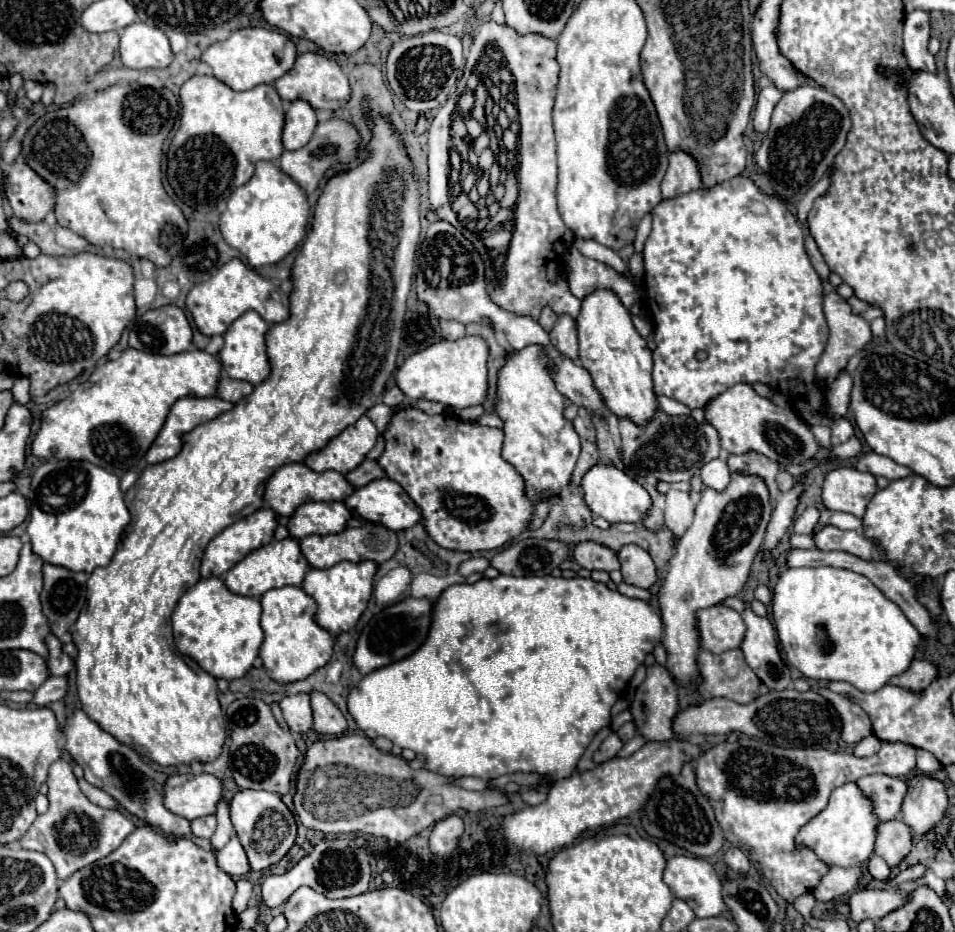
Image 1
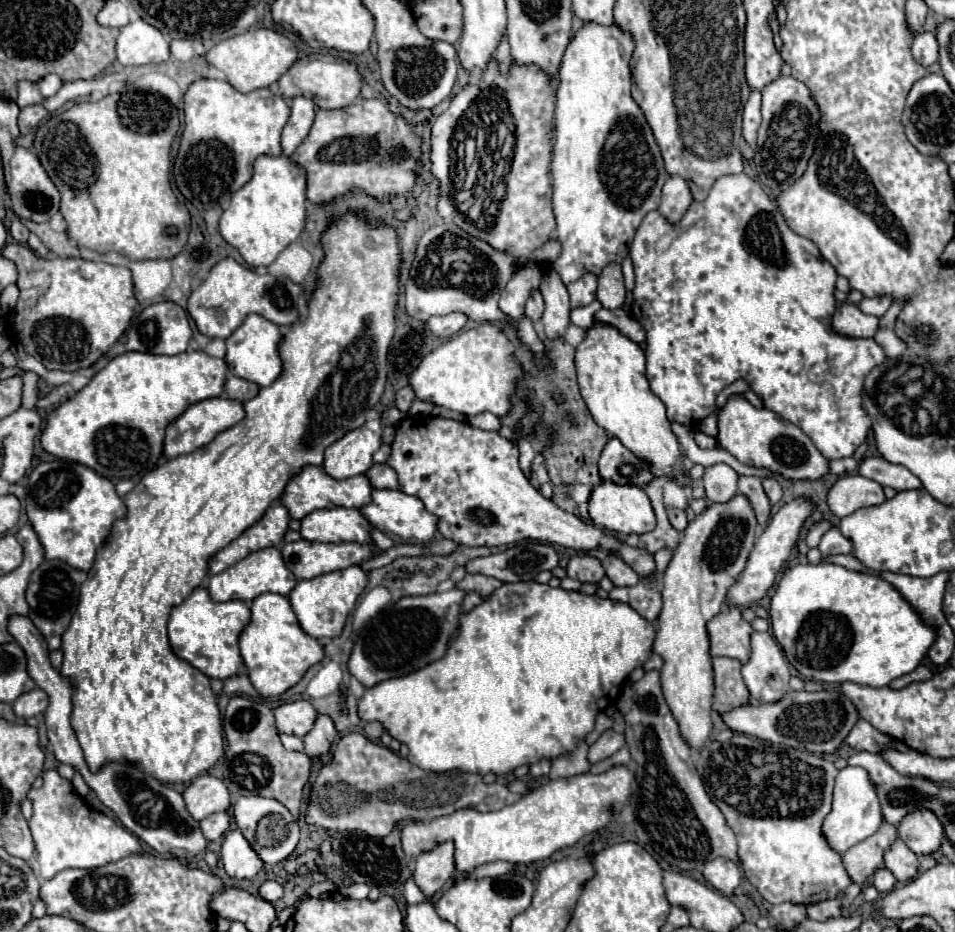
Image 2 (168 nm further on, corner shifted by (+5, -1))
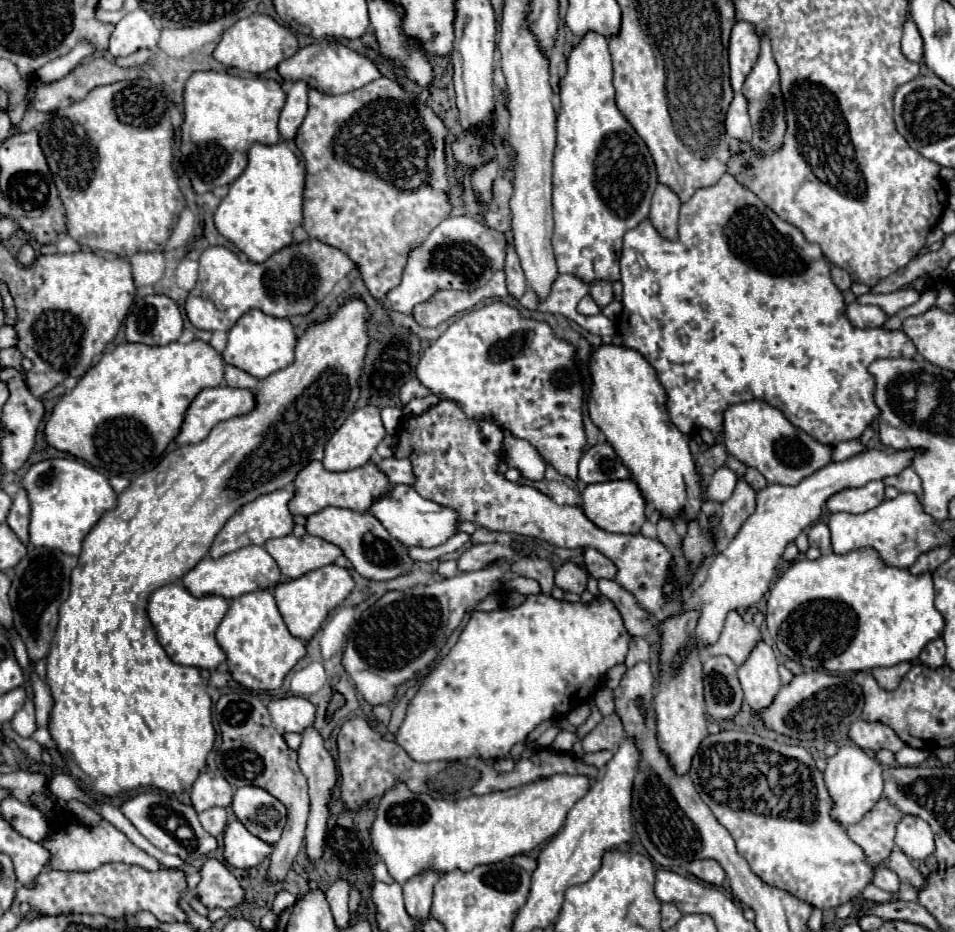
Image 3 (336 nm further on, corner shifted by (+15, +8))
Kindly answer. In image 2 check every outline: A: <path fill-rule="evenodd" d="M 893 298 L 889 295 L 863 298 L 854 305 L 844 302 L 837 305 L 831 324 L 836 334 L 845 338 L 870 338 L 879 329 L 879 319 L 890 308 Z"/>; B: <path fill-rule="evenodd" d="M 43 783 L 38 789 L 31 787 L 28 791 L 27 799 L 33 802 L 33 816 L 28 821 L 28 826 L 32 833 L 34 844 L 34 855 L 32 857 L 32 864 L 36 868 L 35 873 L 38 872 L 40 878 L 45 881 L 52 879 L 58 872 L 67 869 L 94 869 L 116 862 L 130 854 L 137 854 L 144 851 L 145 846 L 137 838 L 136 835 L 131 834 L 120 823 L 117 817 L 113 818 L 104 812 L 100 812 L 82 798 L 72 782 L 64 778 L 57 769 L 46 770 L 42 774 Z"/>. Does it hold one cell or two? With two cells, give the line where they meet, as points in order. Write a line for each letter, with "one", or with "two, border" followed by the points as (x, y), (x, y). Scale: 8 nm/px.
A: two, border (857, 305), (863, 313), (875, 315), (879, 318)
B: one

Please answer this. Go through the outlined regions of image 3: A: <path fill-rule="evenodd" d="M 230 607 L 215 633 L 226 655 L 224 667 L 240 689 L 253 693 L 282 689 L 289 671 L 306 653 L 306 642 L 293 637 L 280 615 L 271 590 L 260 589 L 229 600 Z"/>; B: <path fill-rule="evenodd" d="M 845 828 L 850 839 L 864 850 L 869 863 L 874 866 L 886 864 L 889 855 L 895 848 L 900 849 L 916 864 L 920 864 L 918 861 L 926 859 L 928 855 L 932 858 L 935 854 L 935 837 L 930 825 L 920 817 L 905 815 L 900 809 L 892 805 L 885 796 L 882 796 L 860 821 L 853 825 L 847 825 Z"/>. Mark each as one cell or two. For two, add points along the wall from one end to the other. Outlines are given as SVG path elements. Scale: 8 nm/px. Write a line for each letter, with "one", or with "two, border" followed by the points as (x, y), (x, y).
A: one
B: two, border (904, 814), (894, 829), (895, 847)

